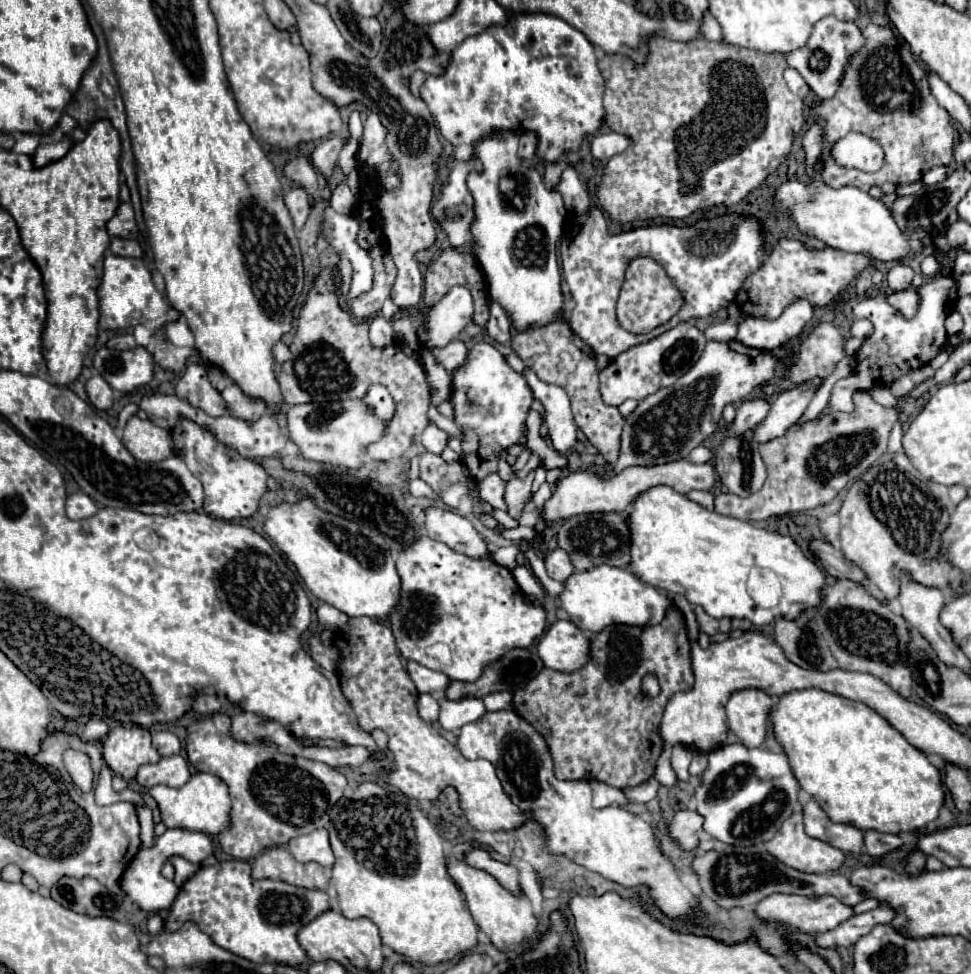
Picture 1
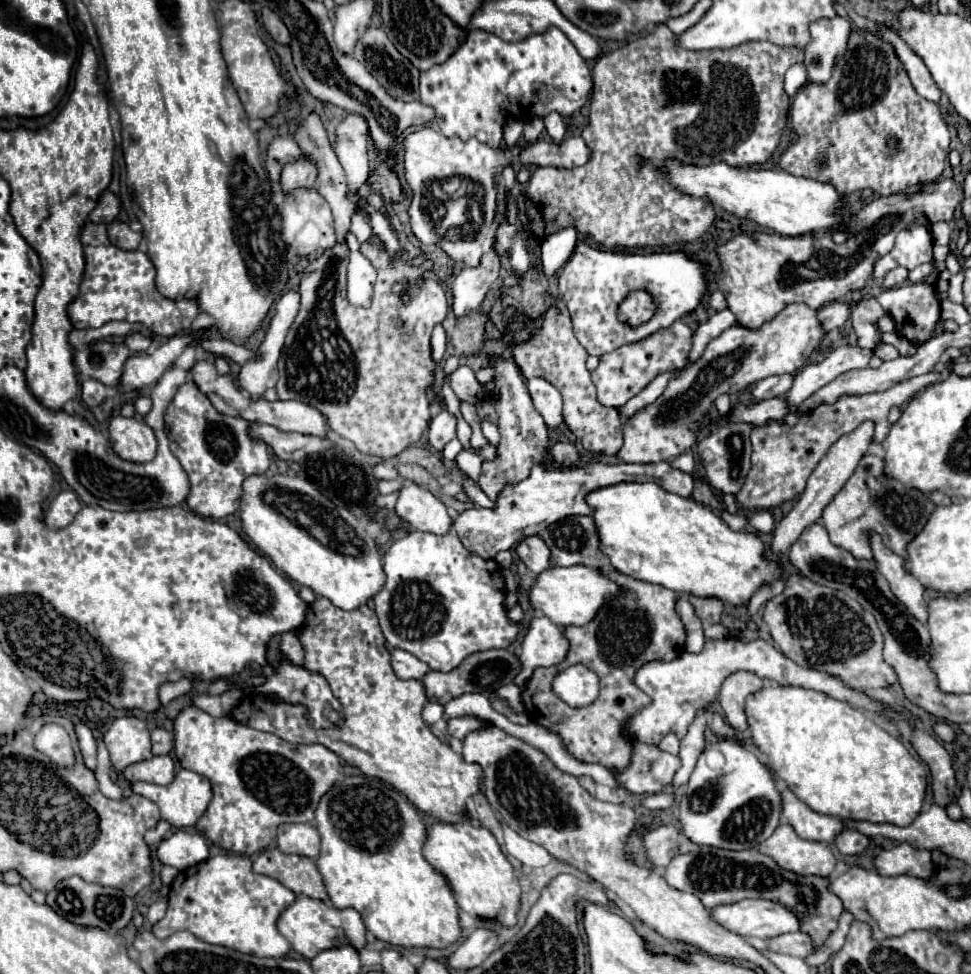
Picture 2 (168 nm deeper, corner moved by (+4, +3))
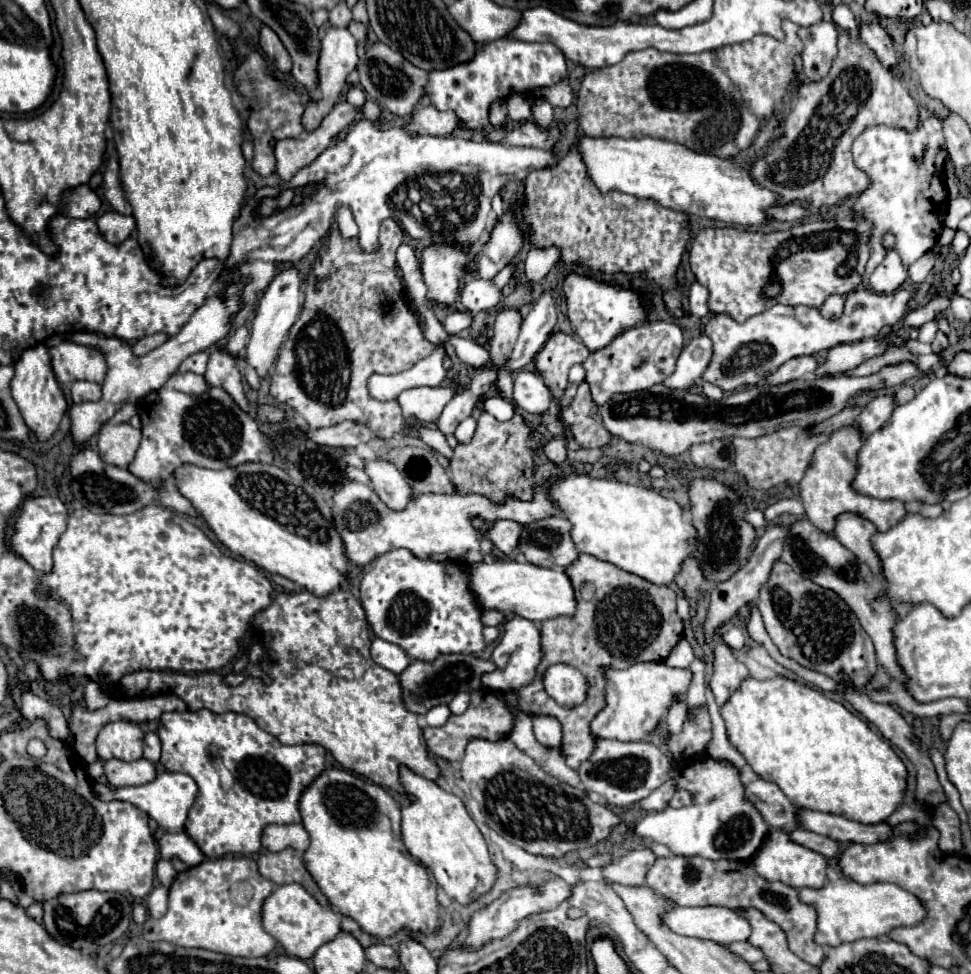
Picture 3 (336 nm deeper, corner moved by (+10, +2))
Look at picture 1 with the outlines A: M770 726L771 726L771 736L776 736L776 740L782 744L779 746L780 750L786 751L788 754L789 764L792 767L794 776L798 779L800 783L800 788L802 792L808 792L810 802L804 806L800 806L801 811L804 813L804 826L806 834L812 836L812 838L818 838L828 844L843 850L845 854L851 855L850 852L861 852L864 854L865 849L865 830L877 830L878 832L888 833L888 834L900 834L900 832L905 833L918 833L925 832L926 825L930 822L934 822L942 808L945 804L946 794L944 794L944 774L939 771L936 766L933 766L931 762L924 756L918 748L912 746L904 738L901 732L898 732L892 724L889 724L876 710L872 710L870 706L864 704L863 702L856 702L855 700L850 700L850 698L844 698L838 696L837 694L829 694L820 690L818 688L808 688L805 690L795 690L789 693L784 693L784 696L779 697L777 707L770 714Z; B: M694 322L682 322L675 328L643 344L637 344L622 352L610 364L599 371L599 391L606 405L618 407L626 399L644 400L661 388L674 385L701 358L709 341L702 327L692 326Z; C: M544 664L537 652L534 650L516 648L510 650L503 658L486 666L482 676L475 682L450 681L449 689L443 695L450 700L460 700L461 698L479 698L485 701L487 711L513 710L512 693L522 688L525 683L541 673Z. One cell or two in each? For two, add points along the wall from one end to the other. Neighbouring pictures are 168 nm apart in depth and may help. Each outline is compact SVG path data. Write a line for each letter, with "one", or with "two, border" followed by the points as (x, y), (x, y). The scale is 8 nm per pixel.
A: two, border (810, 798), (834, 822), (850, 823), (863, 831)
B: one
C: two, border (511, 693), (507, 690), (492, 692), (484, 699)

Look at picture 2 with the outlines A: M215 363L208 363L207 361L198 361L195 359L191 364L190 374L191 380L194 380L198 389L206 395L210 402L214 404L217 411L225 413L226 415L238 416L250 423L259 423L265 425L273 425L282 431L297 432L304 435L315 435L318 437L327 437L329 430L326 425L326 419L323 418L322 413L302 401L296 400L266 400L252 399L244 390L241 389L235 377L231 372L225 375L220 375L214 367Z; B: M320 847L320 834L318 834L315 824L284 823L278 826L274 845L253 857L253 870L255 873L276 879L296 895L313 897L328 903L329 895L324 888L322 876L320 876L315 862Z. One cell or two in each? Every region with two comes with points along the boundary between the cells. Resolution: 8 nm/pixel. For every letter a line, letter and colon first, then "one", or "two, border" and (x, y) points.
A: one
B: two, border (274, 845), (285, 853), (309, 856), (314, 860)

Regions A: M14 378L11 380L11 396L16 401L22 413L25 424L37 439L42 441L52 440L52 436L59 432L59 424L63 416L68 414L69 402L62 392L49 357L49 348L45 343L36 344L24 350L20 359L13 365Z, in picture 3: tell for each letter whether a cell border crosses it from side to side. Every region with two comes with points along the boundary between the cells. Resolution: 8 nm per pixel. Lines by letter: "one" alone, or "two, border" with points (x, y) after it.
A: one

